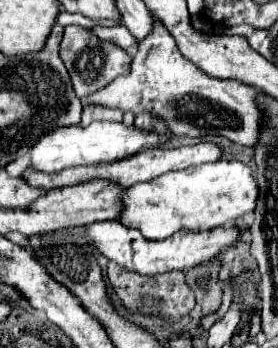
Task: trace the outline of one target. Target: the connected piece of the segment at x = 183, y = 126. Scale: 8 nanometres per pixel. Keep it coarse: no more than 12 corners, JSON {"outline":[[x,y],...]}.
{"outline":[[153,17],[131,73],[89,103],[159,115],[177,137],[255,147],[253,85],[215,79]]}

